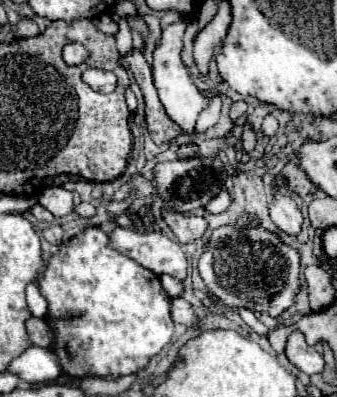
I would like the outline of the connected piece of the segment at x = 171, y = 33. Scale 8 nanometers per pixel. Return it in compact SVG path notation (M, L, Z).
M183 16L179 18L175 24L169 24L167 28L163 28L163 36L161 36L161 42L157 46L157 50L153 52L153 82L155 82L155 88L159 92L159 100L161 104L165 106L165 112L167 116L179 124L179 128L193 136L195 132L195 122L197 122L197 116L199 112L207 106L207 100L199 94L199 88L193 84L193 80L189 78L187 70L185 70L185 64L181 60L181 46L183 46L183 32L189 24L191 16Z

